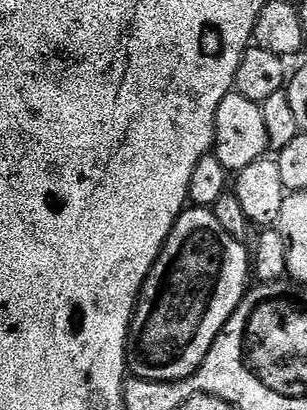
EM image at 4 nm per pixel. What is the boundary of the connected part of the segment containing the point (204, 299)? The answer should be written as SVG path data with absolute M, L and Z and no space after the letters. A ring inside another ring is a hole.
M188 207L173 223L169 237L161 247L149 275L139 292L135 313L131 316L131 330L127 336L127 367L134 376L154 381L180 381L191 377L201 367L209 347L229 323L233 311L247 294L247 273L252 272L249 249L244 242L225 235L221 223L207 207Z

